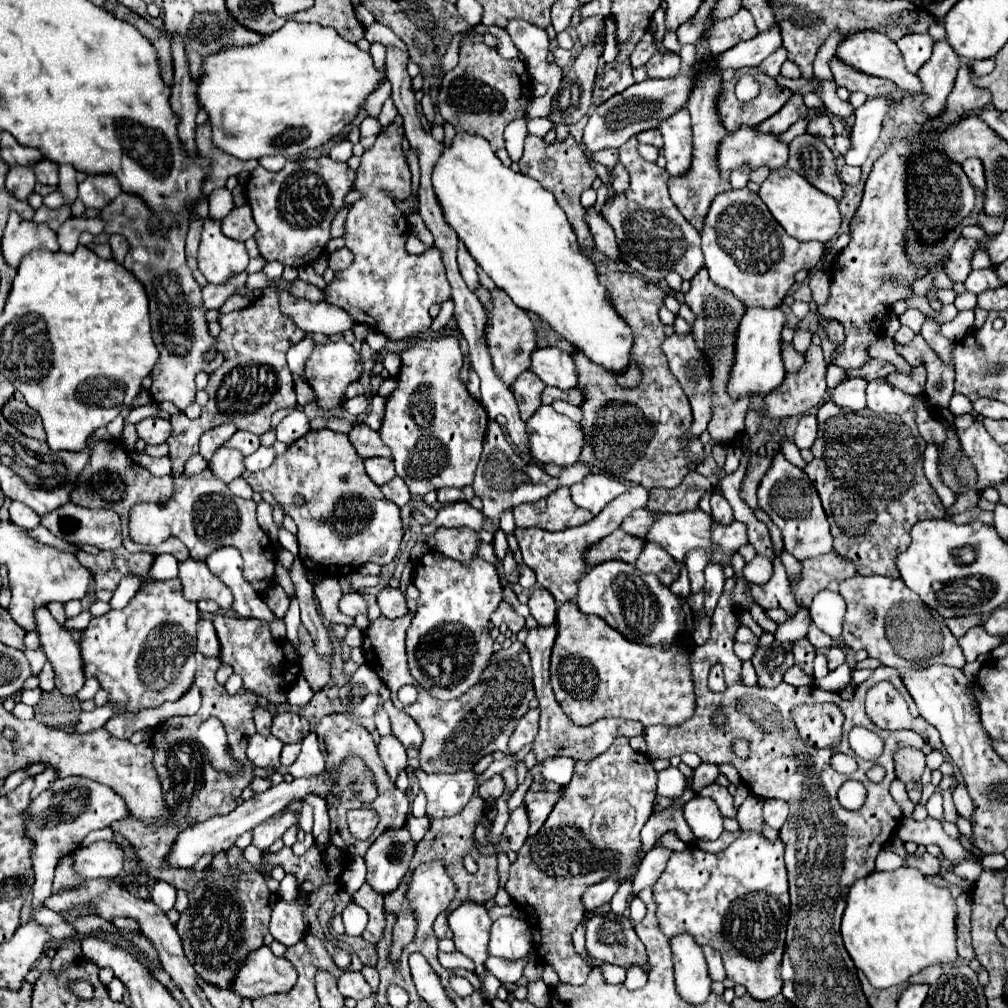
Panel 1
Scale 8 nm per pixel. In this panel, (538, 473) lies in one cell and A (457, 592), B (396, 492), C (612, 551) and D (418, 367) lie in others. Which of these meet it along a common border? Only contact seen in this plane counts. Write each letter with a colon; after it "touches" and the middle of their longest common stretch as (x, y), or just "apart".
A: apart
B: apart
C: apart
D: touches (482, 450)

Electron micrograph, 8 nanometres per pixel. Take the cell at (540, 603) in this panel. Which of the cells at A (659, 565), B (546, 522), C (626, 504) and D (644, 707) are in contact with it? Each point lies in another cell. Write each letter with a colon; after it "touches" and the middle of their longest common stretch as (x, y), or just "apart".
A: apart
B: apart
C: touches (549, 593)
D: touches (555, 616)

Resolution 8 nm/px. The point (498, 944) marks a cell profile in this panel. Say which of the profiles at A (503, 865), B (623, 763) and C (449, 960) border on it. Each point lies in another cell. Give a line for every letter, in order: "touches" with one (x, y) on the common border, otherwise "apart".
A: apart
B: touches (531, 932)
C: apart

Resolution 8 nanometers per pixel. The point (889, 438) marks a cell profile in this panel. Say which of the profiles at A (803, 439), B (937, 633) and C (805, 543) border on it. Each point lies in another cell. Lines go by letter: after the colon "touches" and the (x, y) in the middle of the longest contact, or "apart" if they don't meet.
A: touches (817, 430)
B: touches (877, 574)
C: touches (821, 505)

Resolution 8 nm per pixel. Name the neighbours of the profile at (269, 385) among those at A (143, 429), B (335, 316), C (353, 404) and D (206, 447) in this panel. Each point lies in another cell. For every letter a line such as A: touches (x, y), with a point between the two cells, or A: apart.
A: touches (170, 430)
B: touches (296, 298)
C: apart
D: touches (214, 427)

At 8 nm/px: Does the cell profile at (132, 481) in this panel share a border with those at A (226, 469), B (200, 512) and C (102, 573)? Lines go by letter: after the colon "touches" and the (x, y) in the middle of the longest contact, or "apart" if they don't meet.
A: apart
B: touches (147, 502)
C: touches (133, 552)

